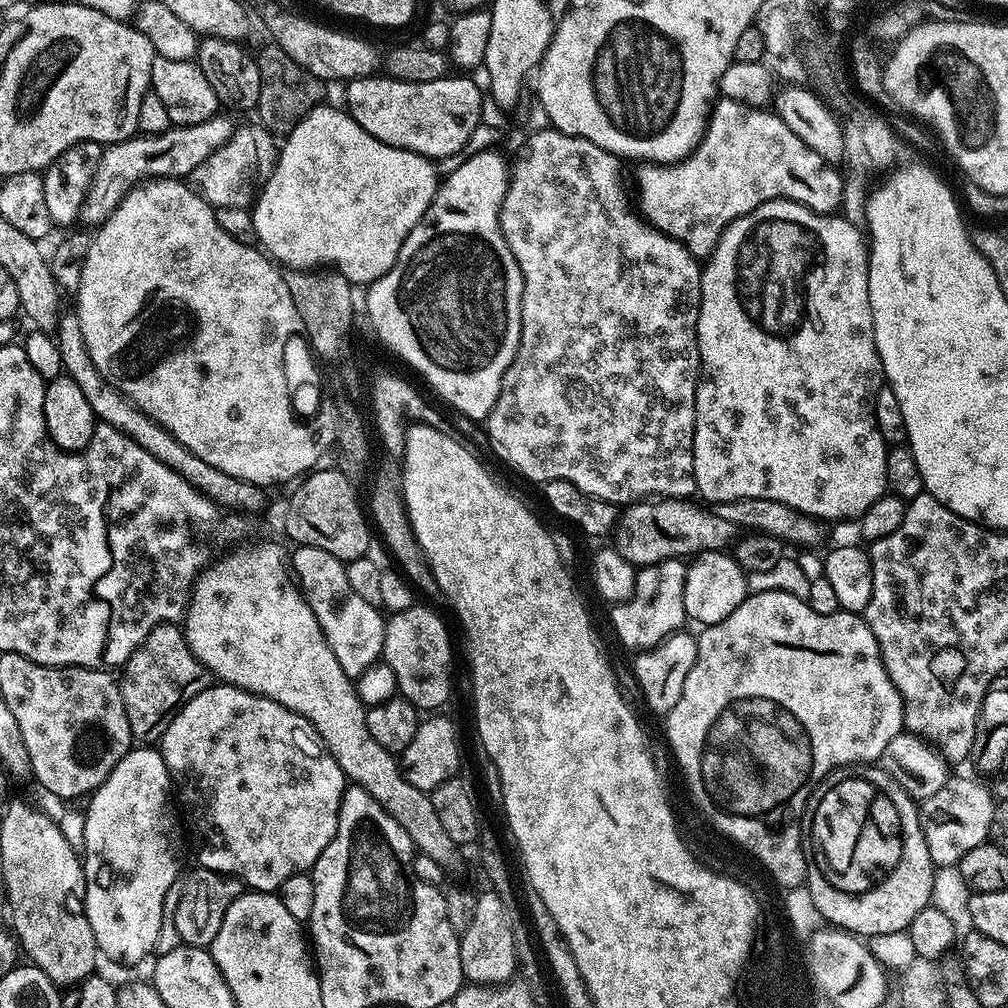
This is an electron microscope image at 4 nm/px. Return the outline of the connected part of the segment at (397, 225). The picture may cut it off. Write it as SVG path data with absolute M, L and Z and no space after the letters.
M321 106L310 110L310 114L306 114L306 118L302 118L302 122L298 122L298 126L294 126L294 130L289 132L283 141L276 158L276 169L270 174L270 178L264 183L263 188L260 189L260 195L256 197L254 207L251 209L259 247L277 265L289 264L287 267L292 270L325 268L339 272L353 286L372 284L378 278L385 276L394 266L410 230L414 230L414 226L424 217L430 206L438 187L438 175L436 176L436 168L432 164L435 163L427 156L419 156L417 152L395 148L378 138L374 138L374 134L366 134L366 130L362 130L362 126L358 126L358 122L354 122L354 118L349 116L343 107L327 108L327 106Z

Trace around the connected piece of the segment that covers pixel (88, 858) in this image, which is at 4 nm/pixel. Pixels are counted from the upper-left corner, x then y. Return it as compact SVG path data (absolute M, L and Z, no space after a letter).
M136 746L122 757L114 770L110 770L104 783L91 793L87 801L84 852L82 848L84 913L90 922L90 930L94 930L99 955L109 956L120 964L136 964L148 955L151 957L160 941L160 932L166 926L164 900L177 883L176 816L168 797L168 788L170 792L172 787L172 777L159 751L152 746Z

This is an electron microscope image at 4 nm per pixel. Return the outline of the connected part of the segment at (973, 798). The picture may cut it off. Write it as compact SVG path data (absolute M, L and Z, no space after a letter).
M956 774L949 775L942 790L937 790L935 794L930 794L930 798L919 801L920 836L924 839L922 848L930 854L937 869L948 868L951 864L952 867L959 865L967 852L988 840L990 818L994 818L996 805L997 801L992 800L986 785L979 784L968 776Z

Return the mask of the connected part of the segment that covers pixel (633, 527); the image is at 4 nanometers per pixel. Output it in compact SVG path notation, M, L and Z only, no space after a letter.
M648 498L643 502L633 502L619 513L614 529L614 547L620 551L622 558L630 563L643 566L657 564L663 560L679 560L681 558L695 558L701 552L719 552L727 549L733 543L734 527L725 518L720 518L715 510L708 512L699 503L688 498Z

